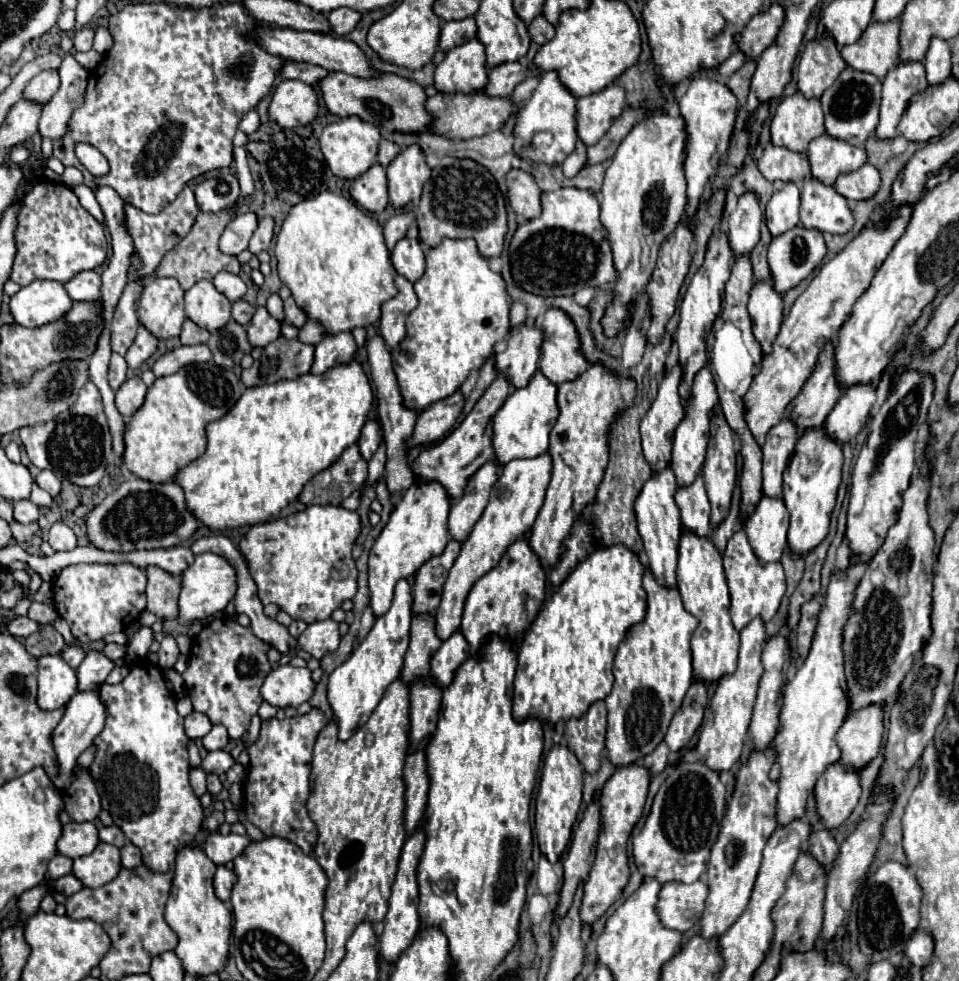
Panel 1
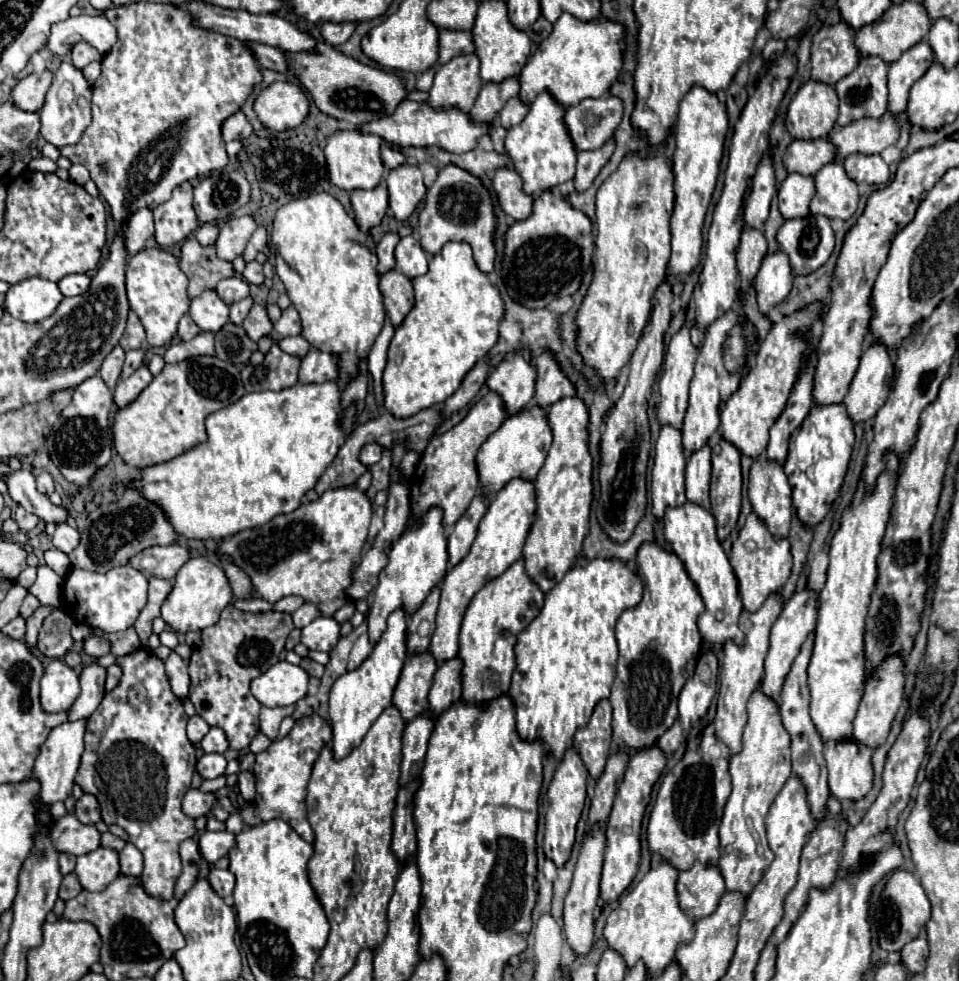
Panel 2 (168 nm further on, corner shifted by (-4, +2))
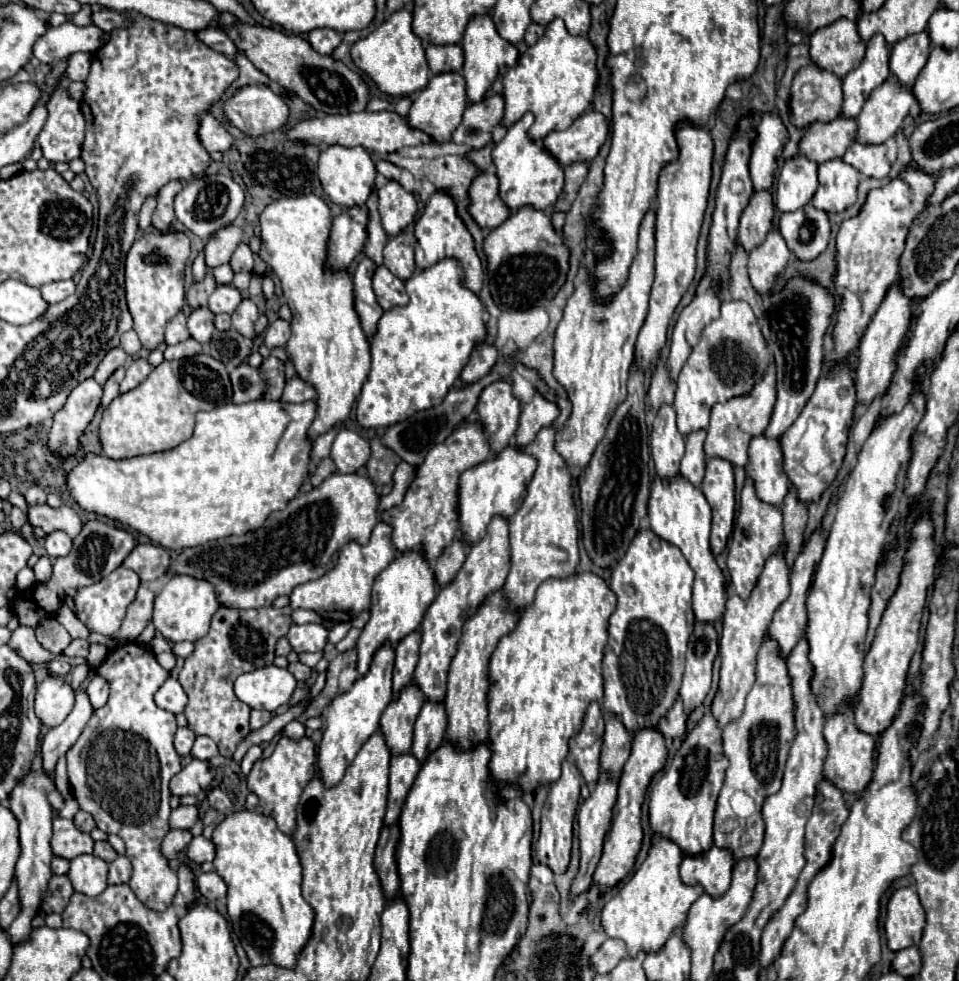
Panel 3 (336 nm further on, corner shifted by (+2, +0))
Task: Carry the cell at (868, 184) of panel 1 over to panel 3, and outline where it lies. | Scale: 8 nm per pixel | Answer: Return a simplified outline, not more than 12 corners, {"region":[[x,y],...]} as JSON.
{"region":[[854,141],[844,161],[868,177],[890,173],[886,145]]}

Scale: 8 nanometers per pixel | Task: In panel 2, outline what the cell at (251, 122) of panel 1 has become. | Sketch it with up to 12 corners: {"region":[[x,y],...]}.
{"region":[[242,111],[222,125],[224,141],[250,137],[250,121]]}

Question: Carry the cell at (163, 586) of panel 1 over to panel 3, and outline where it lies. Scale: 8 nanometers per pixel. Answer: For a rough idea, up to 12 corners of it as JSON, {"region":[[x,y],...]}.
{"region":[[140,587],[118,631],[122,641],[136,641],[152,619],[154,593]]}

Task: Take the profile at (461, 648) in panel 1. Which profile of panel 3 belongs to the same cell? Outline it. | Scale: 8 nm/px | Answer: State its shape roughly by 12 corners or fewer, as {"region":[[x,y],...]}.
{"region":[[442,703],[422,705],[412,755],[424,763],[446,737]]}

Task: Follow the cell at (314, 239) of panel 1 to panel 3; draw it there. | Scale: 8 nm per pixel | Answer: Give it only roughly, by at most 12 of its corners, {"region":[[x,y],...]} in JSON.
{"region":[[330,209],[260,213],[294,315],[286,353],[318,391],[308,441],[348,419],[370,373],[352,279],[326,271]]}

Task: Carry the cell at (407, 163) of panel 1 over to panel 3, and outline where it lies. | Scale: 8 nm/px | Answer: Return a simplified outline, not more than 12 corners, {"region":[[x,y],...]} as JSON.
{"region":[[400,183],[378,189],[378,211],[386,235],[414,221],[418,205]]}

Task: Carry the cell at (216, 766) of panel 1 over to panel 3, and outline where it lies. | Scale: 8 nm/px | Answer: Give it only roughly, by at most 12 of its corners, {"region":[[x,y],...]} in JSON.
{"region":[[192,759],[174,779],[170,793],[198,795],[216,777],[208,761]]}

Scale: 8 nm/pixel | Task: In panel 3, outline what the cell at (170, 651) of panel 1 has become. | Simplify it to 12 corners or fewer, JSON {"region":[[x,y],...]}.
{"region":[[168,677],[156,691],[160,709],[178,715],[186,707],[186,693]]}

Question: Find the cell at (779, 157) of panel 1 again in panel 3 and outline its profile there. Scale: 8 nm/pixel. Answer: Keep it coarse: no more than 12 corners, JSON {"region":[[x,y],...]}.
{"region":[[856,119],[812,123],[800,151],[816,163],[842,157]]}

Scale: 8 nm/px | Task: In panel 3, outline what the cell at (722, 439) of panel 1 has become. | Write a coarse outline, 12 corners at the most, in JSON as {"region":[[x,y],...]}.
{"region":[[708,459],[702,491],[712,507],[710,549],[718,557],[734,525],[734,473]]}

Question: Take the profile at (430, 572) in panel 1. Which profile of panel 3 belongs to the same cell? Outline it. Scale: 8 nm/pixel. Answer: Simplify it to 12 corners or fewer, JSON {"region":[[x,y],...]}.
{"region":[[414,631],[396,647],[394,693],[412,683],[418,663],[420,633]]}

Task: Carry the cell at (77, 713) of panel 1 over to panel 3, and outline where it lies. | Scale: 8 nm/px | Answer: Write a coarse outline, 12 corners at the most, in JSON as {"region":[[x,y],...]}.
{"region":[[28,773],[10,795],[20,823],[16,863],[20,915],[12,943],[28,939],[54,857],[52,807],[56,785]]}

